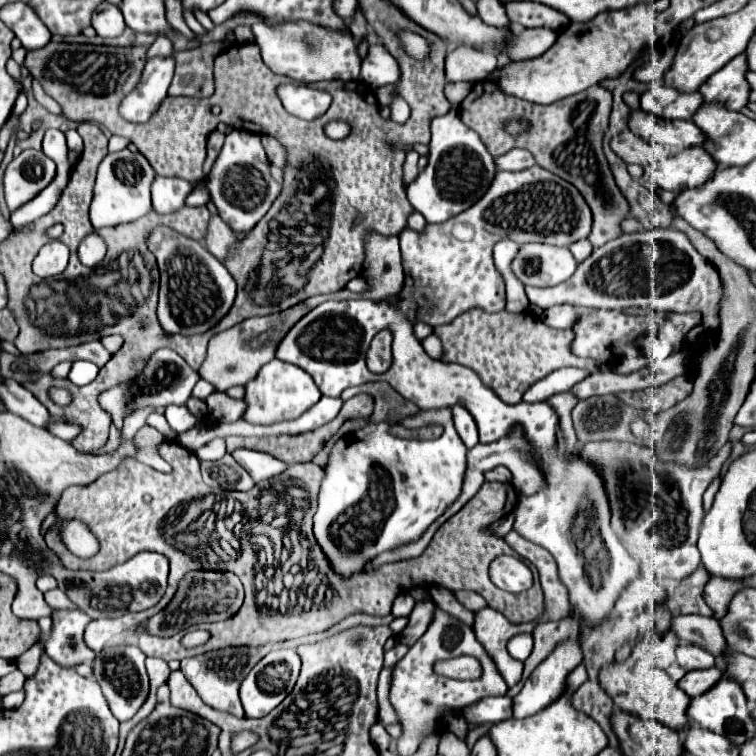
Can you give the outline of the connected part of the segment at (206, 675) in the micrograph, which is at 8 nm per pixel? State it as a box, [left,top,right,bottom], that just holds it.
[180,645,271,717]

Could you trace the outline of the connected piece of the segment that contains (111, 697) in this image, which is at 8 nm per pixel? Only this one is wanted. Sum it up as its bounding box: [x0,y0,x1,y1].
[93,645,149,721]

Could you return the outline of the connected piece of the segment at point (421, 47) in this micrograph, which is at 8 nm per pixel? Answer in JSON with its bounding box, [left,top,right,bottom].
[399,31,429,59]

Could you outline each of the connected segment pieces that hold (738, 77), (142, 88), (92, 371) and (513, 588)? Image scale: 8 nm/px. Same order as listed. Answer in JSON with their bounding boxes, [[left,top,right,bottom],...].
[[701,55,749,111],[119,57,175,123],[67,361,99,385],[489,555,533,593]]

